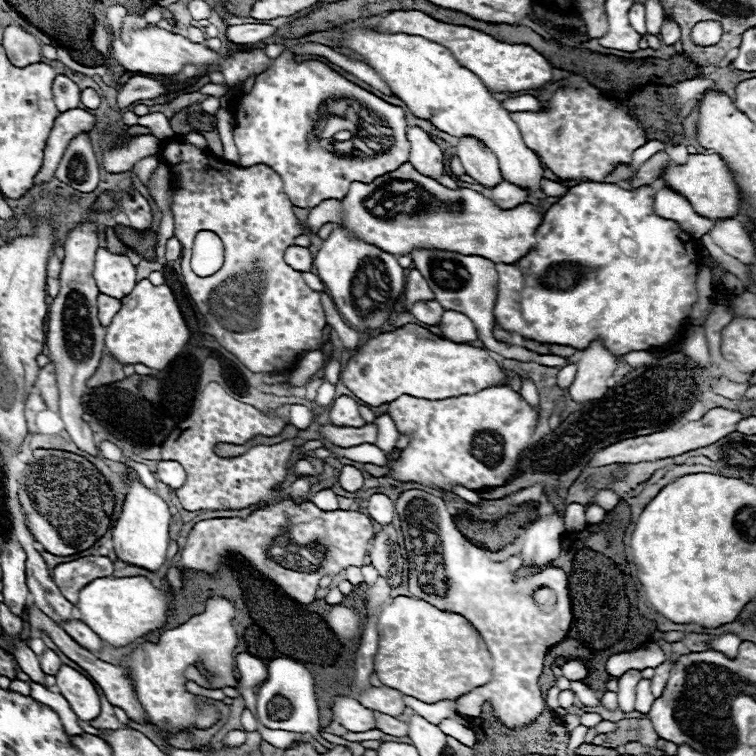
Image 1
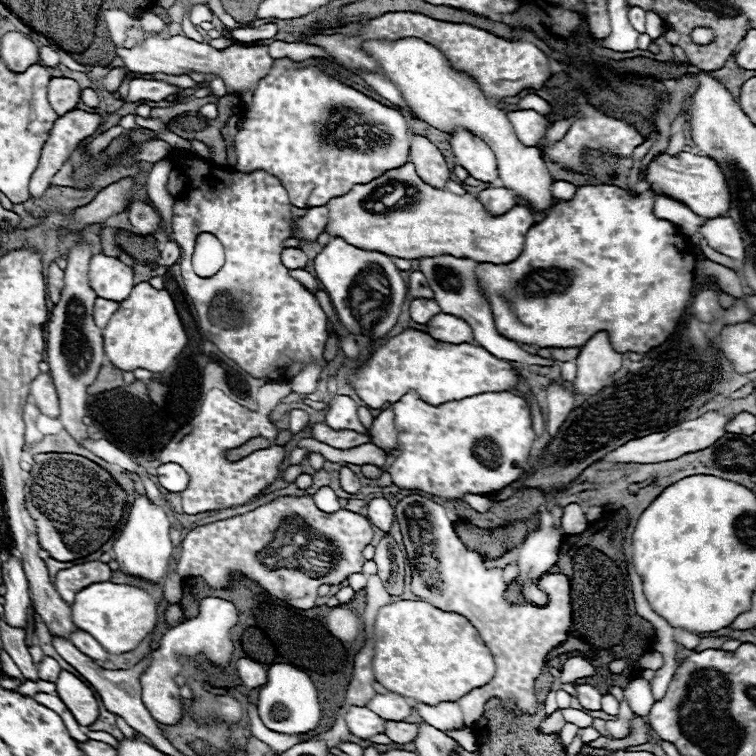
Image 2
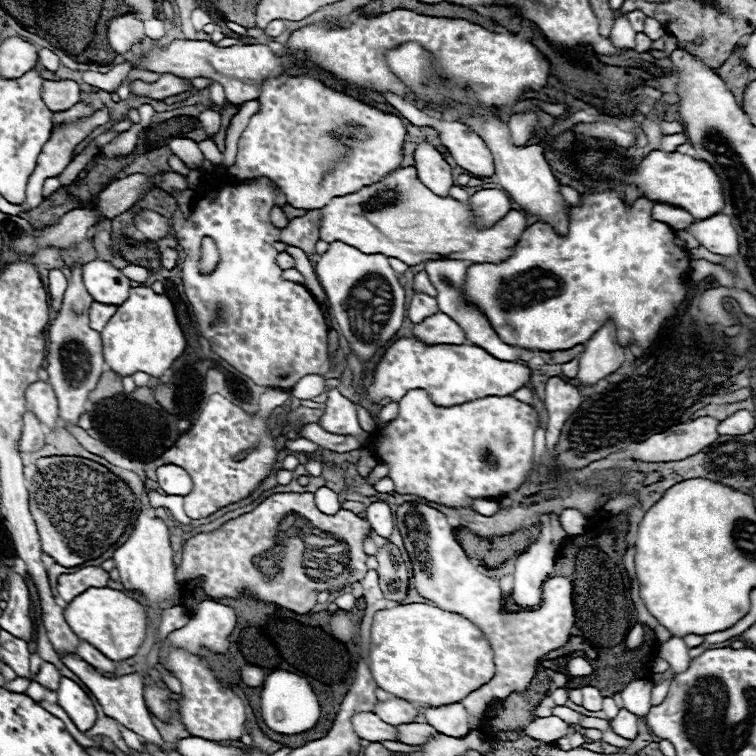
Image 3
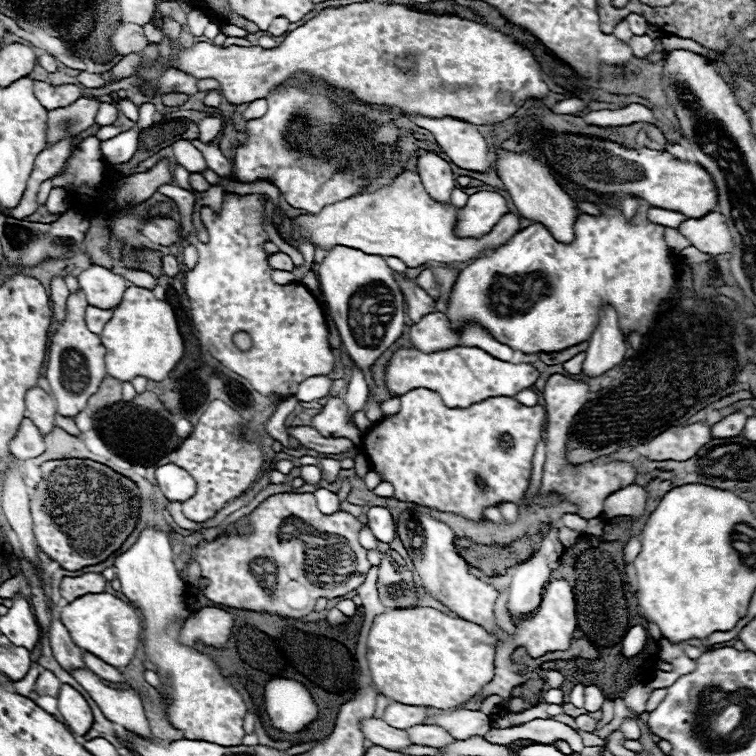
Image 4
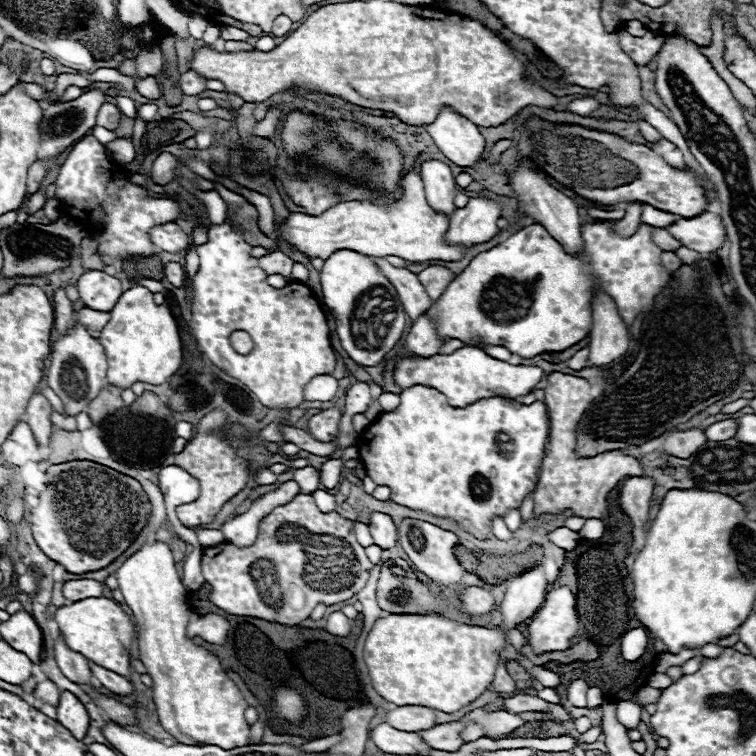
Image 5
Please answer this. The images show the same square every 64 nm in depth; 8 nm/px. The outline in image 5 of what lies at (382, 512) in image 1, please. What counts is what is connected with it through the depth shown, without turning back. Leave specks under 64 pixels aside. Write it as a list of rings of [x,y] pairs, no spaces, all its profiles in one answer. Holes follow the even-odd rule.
[[[372,512],[368,526],[370,526],[370,534],[372,534],[376,546],[380,546],[384,550],[390,550],[396,546],[398,530],[396,530],[396,524],[392,522],[392,518],[388,514]]]

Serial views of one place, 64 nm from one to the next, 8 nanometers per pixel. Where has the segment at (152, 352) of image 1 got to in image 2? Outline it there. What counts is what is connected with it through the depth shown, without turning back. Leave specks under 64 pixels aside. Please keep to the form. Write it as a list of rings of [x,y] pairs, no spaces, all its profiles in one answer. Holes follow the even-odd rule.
[[[148,282],[136,284],[130,296],[120,302],[118,312],[110,318],[102,336],[106,358],[122,370],[146,368],[150,372],[164,372],[188,344],[186,330],[170,292],[164,288],[156,290]]]

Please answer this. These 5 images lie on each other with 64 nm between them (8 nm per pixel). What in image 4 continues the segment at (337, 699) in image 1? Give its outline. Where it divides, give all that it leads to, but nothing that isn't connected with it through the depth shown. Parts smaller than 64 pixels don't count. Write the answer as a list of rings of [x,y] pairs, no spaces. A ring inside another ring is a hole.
[[[380,718],[362,720],[362,732],[364,732],[366,740],[370,740],[372,744],[378,744],[378,746],[384,746],[388,750],[400,750],[400,748],[406,748],[412,744],[404,730],[392,728]]]

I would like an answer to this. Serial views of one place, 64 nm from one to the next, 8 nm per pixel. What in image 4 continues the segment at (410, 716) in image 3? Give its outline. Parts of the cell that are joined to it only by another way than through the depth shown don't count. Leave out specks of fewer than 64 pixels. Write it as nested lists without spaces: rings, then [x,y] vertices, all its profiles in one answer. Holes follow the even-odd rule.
[[[392,702],[390,706],[386,706],[382,720],[394,728],[410,728],[416,724],[426,724],[428,720],[428,708],[424,706],[408,706],[408,704],[398,704]]]

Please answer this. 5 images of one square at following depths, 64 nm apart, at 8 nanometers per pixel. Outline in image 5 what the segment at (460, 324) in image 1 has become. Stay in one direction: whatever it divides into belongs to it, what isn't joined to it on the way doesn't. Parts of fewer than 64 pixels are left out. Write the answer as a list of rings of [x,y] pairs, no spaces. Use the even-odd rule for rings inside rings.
[[[420,316],[412,324],[412,328],[410,328],[408,336],[406,336],[406,346],[408,346],[410,354],[424,356],[424,358],[438,354],[438,350],[440,350],[440,346],[444,342],[446,340],[438,336],[436,324],[428,316]]]

